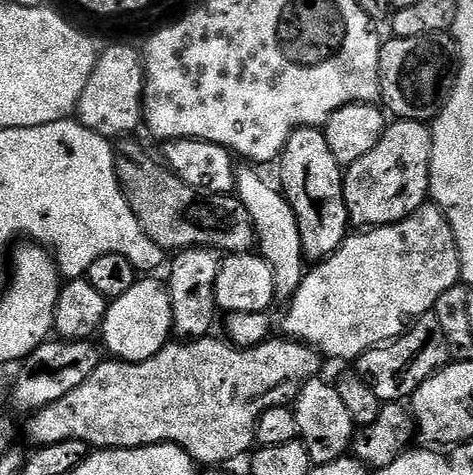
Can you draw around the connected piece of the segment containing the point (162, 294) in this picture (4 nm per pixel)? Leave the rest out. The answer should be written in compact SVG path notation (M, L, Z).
M139 278L124 296L111 300L100 328L100 336L103 348L113 358L128 363L142 363L155 356L171 340L174 318L170 290L163 280L160 282L154 278Z

